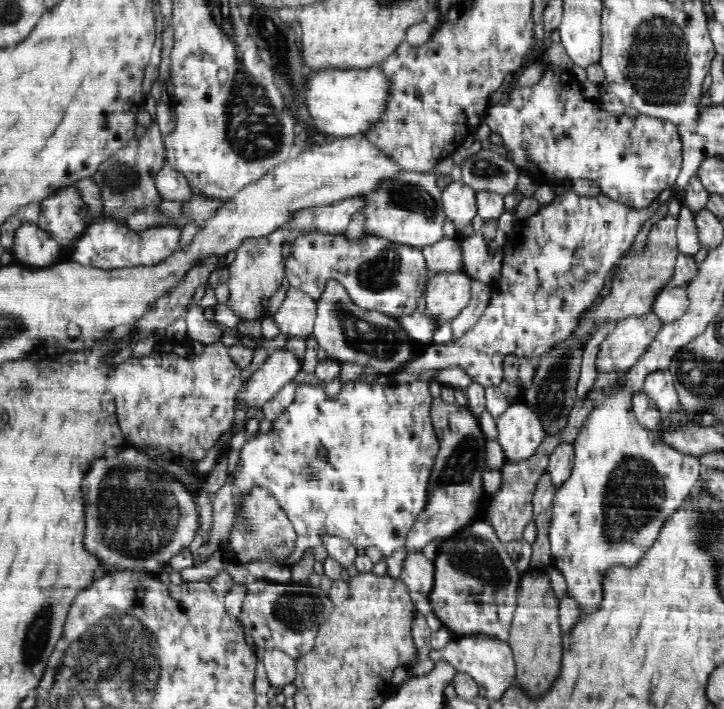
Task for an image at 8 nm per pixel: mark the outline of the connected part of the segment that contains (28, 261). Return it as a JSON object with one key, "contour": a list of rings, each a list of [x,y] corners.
{"contour":[[[26,220],[14,233],[10,249],[16,262],[28,268],[50,267],[61,261],[61,248],[38,224]]]}

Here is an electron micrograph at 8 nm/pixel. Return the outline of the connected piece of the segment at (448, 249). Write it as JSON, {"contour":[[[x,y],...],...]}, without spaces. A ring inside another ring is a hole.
{"contour":[[[442,238],[440,242],[423,246],[426,264],[431,275],[438,272],[463,272],[463,257],[460,238]]]}

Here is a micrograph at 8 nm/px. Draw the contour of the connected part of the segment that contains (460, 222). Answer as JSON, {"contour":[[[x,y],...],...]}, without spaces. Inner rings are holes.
{"contour":[[[452,181],[442,192],[443,211],[460,233],[477,215],[476,191],[462,181]]]}

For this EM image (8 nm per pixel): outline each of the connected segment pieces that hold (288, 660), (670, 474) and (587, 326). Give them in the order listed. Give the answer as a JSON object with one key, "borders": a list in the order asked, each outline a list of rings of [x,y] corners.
{"borders":[[[[278,649],[263,652],[263,665],[272,686],[280,690],[286,684],[292,684],[297,674],[296,661]]],[[[624,369],[598,373],[593,390],[603,392],[594,410],[579,426],[573,443],[574,466],[568,481],[557,490],[554,498],[549,532],[551,565],[558,568],[568,585],[567,596],[576,600],[579,610],[594,612],[594,602],[602,600],[603,572],[610,565],[633,565],[659,535],[667,518],[674,514],[682,501],[690,496],[692,486],[699,480],[702,465],[699,457],[686,455],[666,444],[660,431],[644,428],[633,411],[632,389],[620,380],[628,376]]],[[[670,216],[659,219],[654,223],[648,236],[648,242],[642,250],[626,254],[616,268],[616,276],[612,278],[612,290],[608,298],[600,298],[594,308],[588,312],[588,316],[580,322],[580,328],[576,329],[576,336],[582,338],[584,334],[590,334],[596,330],[598,324],[604,320],[622,320],[632,315],[643,315],[651,310],[657,294],[668,282],[675,269],[675,264],[679,254],[677,245],[677,217]]]]}

